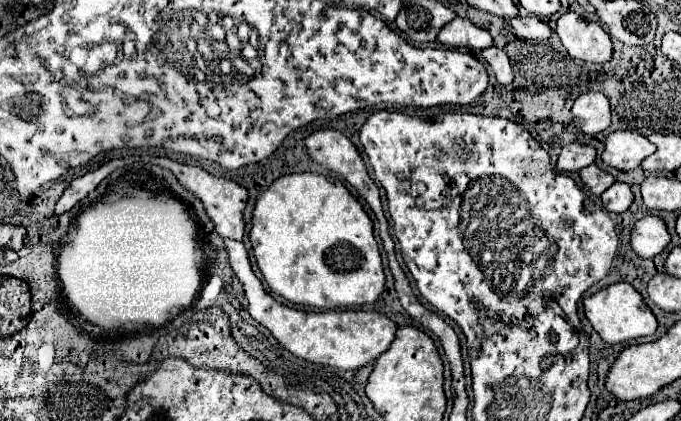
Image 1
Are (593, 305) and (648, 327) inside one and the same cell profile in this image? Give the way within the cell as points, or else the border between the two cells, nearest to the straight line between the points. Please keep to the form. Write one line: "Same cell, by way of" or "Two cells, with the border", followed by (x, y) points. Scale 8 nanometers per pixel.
Same cell, by way of (621, 313)

